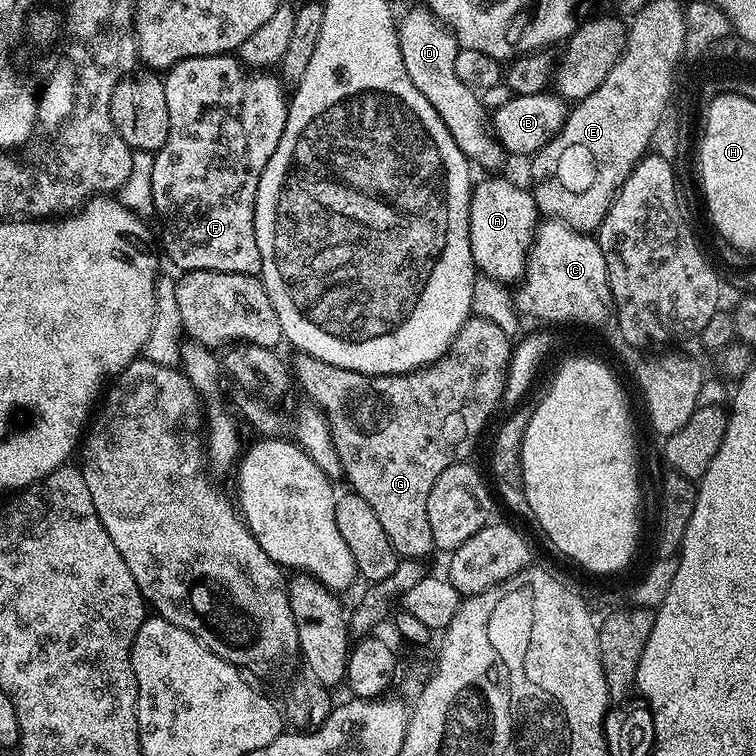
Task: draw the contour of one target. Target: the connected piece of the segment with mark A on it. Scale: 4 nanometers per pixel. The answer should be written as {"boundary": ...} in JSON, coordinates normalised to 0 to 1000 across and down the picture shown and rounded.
{"boundary":[[[659,230],[652,233],[656,233],[652,238],[640,238],[636,243],[634,239],[624,250],[624,266],[619,274],[622,331],[624,345],[636,361],[661,376],[677,378],[692,372],[712,300],[712,279],[705,255],[697,247],[687,249],[680,239],[664,238]]]}

